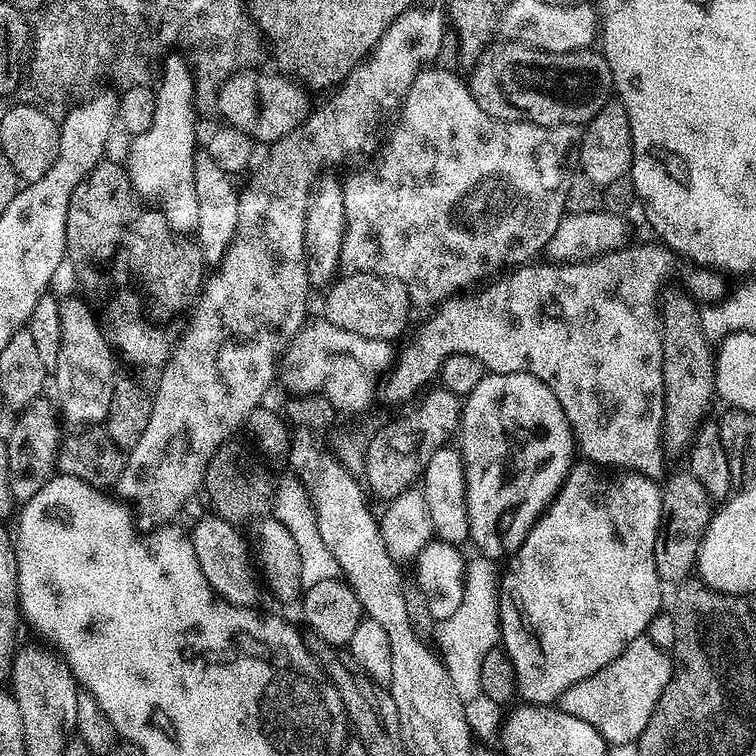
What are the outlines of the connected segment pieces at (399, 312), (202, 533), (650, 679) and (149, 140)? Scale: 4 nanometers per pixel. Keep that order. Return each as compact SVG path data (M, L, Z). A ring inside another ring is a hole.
M361 272L344 274L341 277L324 300L323 319L342 330L348 330L350 334L358 334L371 340L392 342L395 341L395 336L403 334L404 327L408 324L410 301L402 282Z
M207 514L190 532L194 546L194 554L198 554L198 562L202 566L202 574L206 574L206 582L210 582L213 592L219 599L236 604L239 608L252 608L256 600L256 582L258 576L254 571L254 560L250 555L250 544L236 533L235 523L223 520L221 516Z
M647 635L639 636L628 644L623 654L614 658L614 662L574 682L558 697L560 711L588 722L598 730L605 745L636 744L639 741L642 730L646 730L646 722L650 722L650 714L654 714L654 706L658 706L658 698L662 698L662 690L666 690L672 676L669 653L648 639Z
M170 56L164 62L160 85L155 85L156 105L150 130L135 133L128 148L126 171L133 193L155 210L161 221L176 234L195 233L198 226L198 197L194 195L194 160L198 151L196 128L198 115L193 107L194 72L180 56Z

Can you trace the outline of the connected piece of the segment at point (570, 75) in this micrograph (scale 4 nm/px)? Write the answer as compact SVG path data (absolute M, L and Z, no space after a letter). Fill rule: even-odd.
M497 42L479 53L480 61L472 72L472 97L493 120L514 120L556 128L560 124L587 125L613 99L614 89L610 66L596 50L543 52L524 44Z

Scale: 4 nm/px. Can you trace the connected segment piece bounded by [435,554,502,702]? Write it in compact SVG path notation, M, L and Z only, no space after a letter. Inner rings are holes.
M476 554L464 566L464 589L458 610L450 614L450 618L439 621L436 632L438 655L443 660L450 674L450 682L454 682L454 694L467 702L470 698L478 698L480 694L480 675L482 674L482 658L490 654L492 648L501 643L500 639L500 582L501 573L496 573L497 561Z

